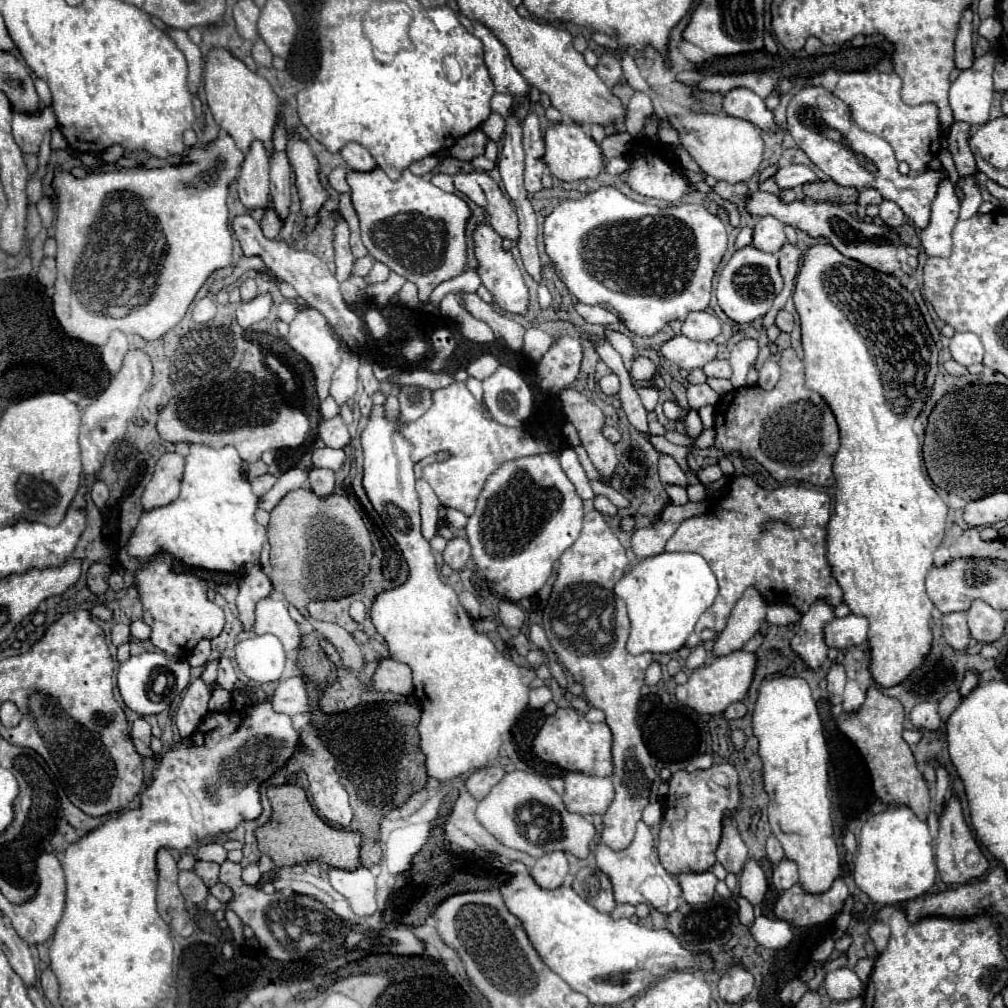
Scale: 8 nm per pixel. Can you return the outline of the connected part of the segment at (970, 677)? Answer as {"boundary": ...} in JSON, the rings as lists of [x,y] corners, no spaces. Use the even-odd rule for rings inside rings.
{"boundary":[[[974,669],[966,671],[964,681],[962,681],[962,685],[960,685],[960,695],[962,695],[962,697],[968,695],[968,693],[978,685],[978,679],[980,679],[980,673],[978,673],[978,671],[974,671]]]}

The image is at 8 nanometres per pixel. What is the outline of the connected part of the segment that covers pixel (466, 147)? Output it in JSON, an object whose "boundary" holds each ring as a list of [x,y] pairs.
{"boundary":[[[476,129],[476,131],[460,137],[456,141],[456,145],[450,149],[450,155],[456,159],[462,159],[462,161],[472,161],[474,157],[484,155],[488,141],[490,141],[488,135],[482,129]]]}

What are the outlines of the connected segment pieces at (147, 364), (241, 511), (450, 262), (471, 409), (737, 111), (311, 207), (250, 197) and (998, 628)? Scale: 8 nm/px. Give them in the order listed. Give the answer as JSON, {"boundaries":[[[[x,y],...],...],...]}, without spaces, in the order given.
{"boundaries":[[[[132,347],[124,357],[122,369],[112,377],[106,391],[84,409],[80,425],[80,451],[86,475],[96,475],[100,471],[110,445],[126,433],[126,427],[138,409],[138,401],[142,393],[148,389],[150,381],[152,381],[152,359],[144,351]]],[[[190,445],[180,497],[166,507],[158,507],[144,513],[136,527],[136,533],[132,535],[132,541],[128,541],[128,553],[136,559],[148,561],[158,551],[164,551],[172,553],[186,565],[212,571],[236,571],[246,563],[258,563],[262,545],[266,543],[266,529],[254,521],[259,497],[252,493],[252,487],[247,488],[247,479],[244,479],[246,477],[240,465],[242,459],[234,447],[212,449],[206,445]]],[[[380,167],[372,171],[350,169],[346,179],[354,211],[360,219],[364,247],[376,261],[412,281],[418,287],[420,301],[426,303],[436,285],[464,271],[464,225],[470,217],[464,199],[440,191],[430,181],[412,175],[408,169],[396,181],[390,181]]],[[[452,383],[444,389],[432,393],[432,407],[416,421],[404,425],[402,435],[414,445],[412,459],[420,461],[424,457],[436,455],[440,451],[450,453],[446,461],[428,463],[422,469],[422,477],[430,483],[440,503],[458,509],[466,515],[474,513],[478,495],[486,479],[506,461],[514,461],[526,455],[540,453],[540,447],[532,436],[526,433],[526,419],[521,427],[511,427],[496,423],[486,415],[482,403],[478,403],[464,383]]],[[[734,87],[732,91],[728,91],[722,99],[722,109],[732,117],[740,117],[740,119],[754,123],[762,131],[774,131],[776,129],[772,111],[768,111],[764,105],[764,99],[760,99],[750,89]]],[[[296,137],[288,141],[288,159],[296,171],[296,187],[306,215],[306,229],[312,229],[316,225],[316,213],[328,197],[318,181],[318,161],[310,147]]],[[[252,141],[244,155],[244,163],[238,177],[240,201],[250,207],[268,205],[268,151],[262,141]]],[[[976,599],[968,613],[968,627],[970,635],[980,643],[992,643],[1002,637],[1006,627],[1006,617],[1002,611],[992,609],[982,599]]]]}

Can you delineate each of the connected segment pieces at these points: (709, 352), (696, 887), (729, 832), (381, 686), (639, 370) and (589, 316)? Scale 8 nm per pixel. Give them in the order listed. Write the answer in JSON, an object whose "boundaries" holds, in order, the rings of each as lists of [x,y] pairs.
{"boundaries":[[[[678,335],[662,345],[662,355],[668,361],[674,361],[686,371],[692,369],[702,369],[708,361],[716,359],[718,355],[718,345],[714,341],[692,341],[684,335]]],[[[712,871],[706,873],[682,873],[678,875],[682,895],[686,903],[696,905],[696,903],[708,903],[714,897],[714,887],[718,883],[716,875]]],[[[730,817],[724,819],[724,833],[722,833],[722,841],[716,851],[716,857],[718,857],[718,863],[722,863],[722,867],[734,875],[738,875],[742,871],[742,867],[748,859],[748,849],[742,843]]],[[[378,659],[378,669],[372,675],[372,683],[368,685],[370,691],[378,693],[398,693],[398,695],[410,695],[412,693],[412,673],[408,665],[392,661],[392,659]]],[[[636,357],[632,363],[634,385],[652,385],[654,371],[656,371],[656,367],[648,357]]],[[[572,299],[572,305],[574,305],[574,309],[578,311],[578,315],[580,315],[582,319],[586,319],[588,323],[598,323],[598,325],[610,325],[610,323],[616,323],[616,321],[618,321],[618,317],[616,317],[616,315],[614,315],[612,311],[608,311],[608,309],[600,307],[600,305],[588,307],[588,305],[584,305],[584,303],[576,301],[576,299]]]]}

